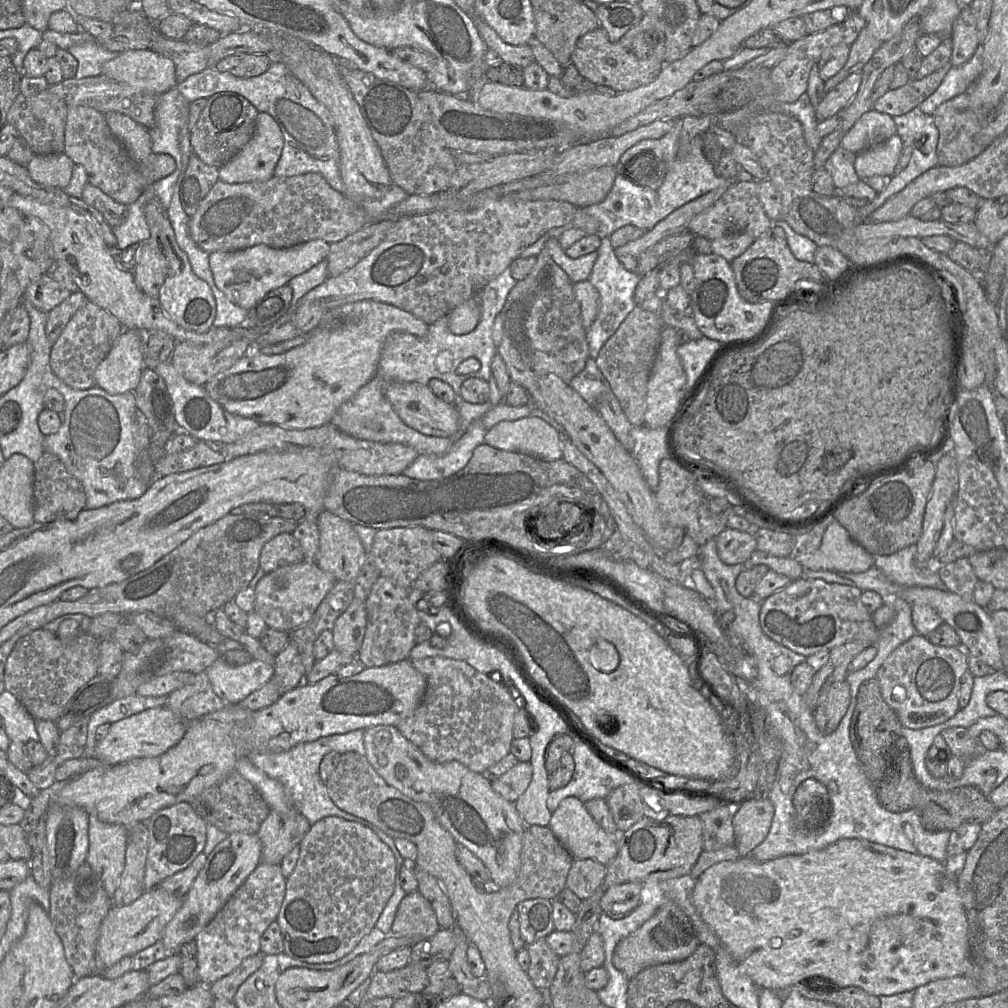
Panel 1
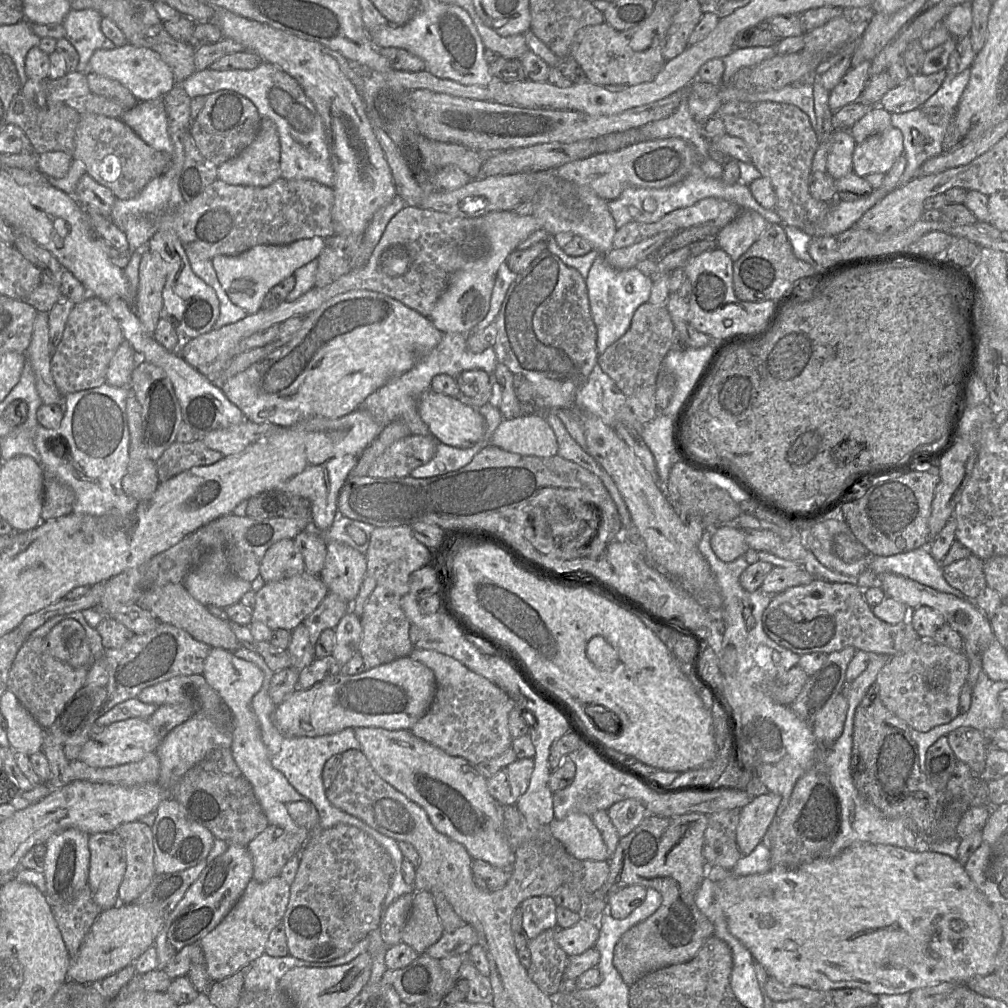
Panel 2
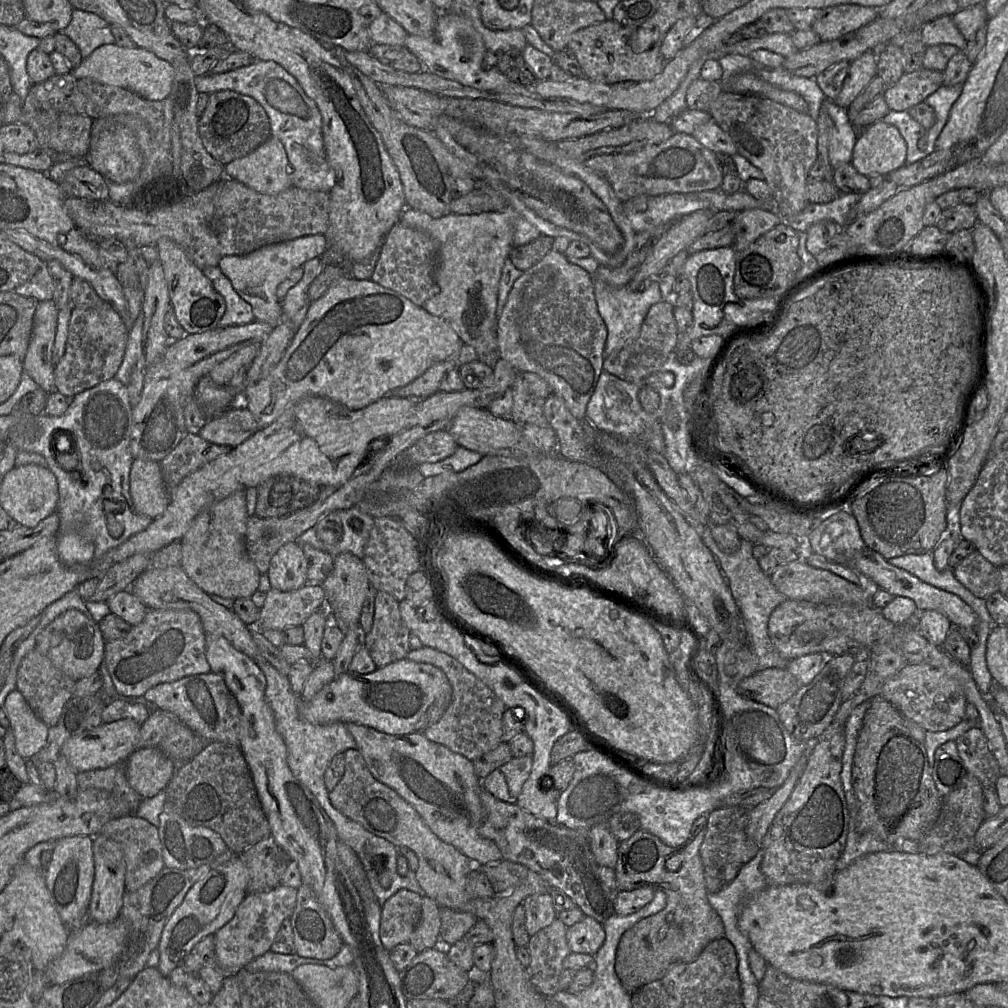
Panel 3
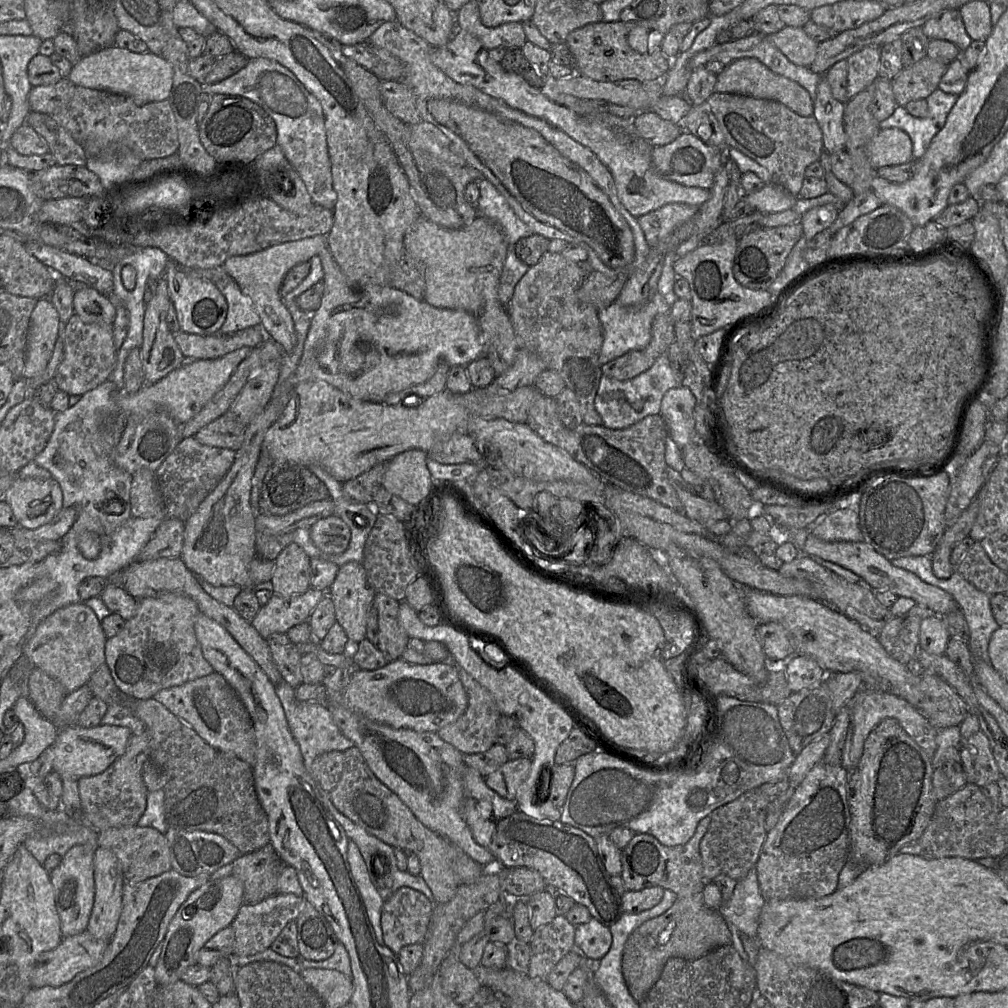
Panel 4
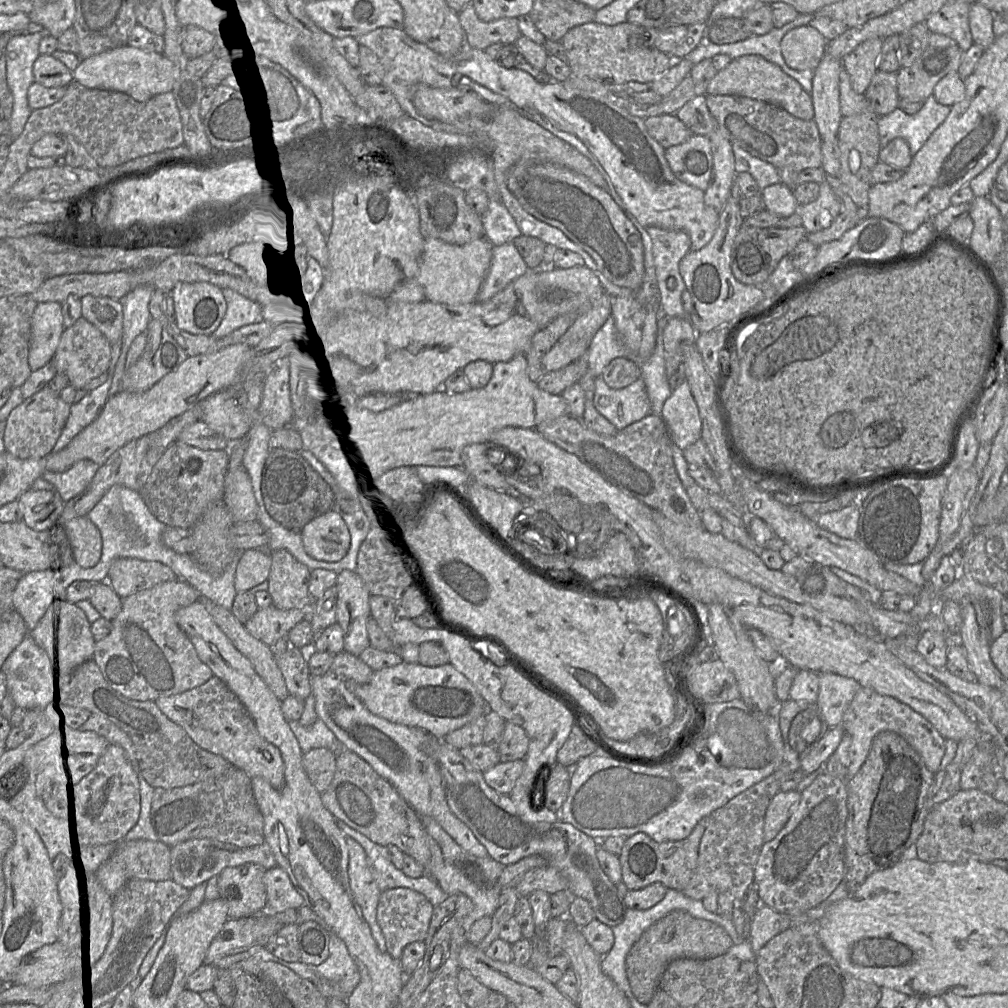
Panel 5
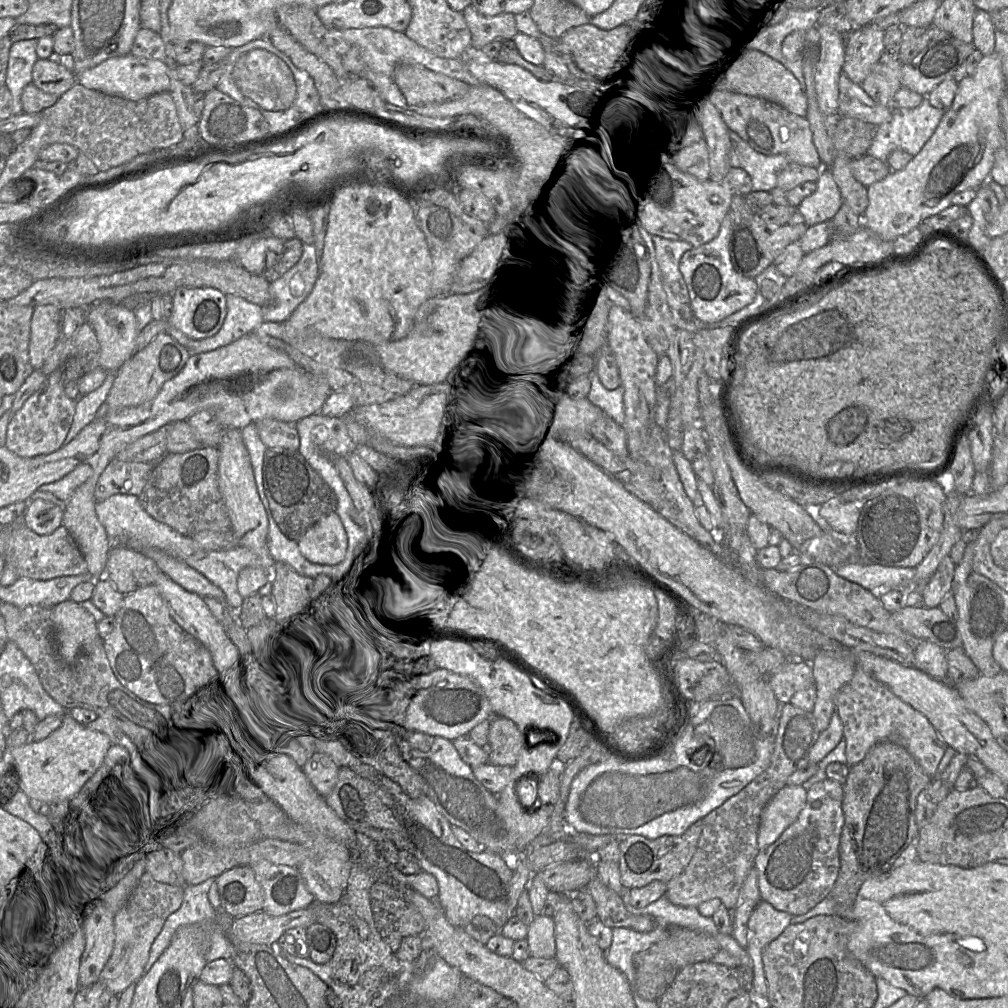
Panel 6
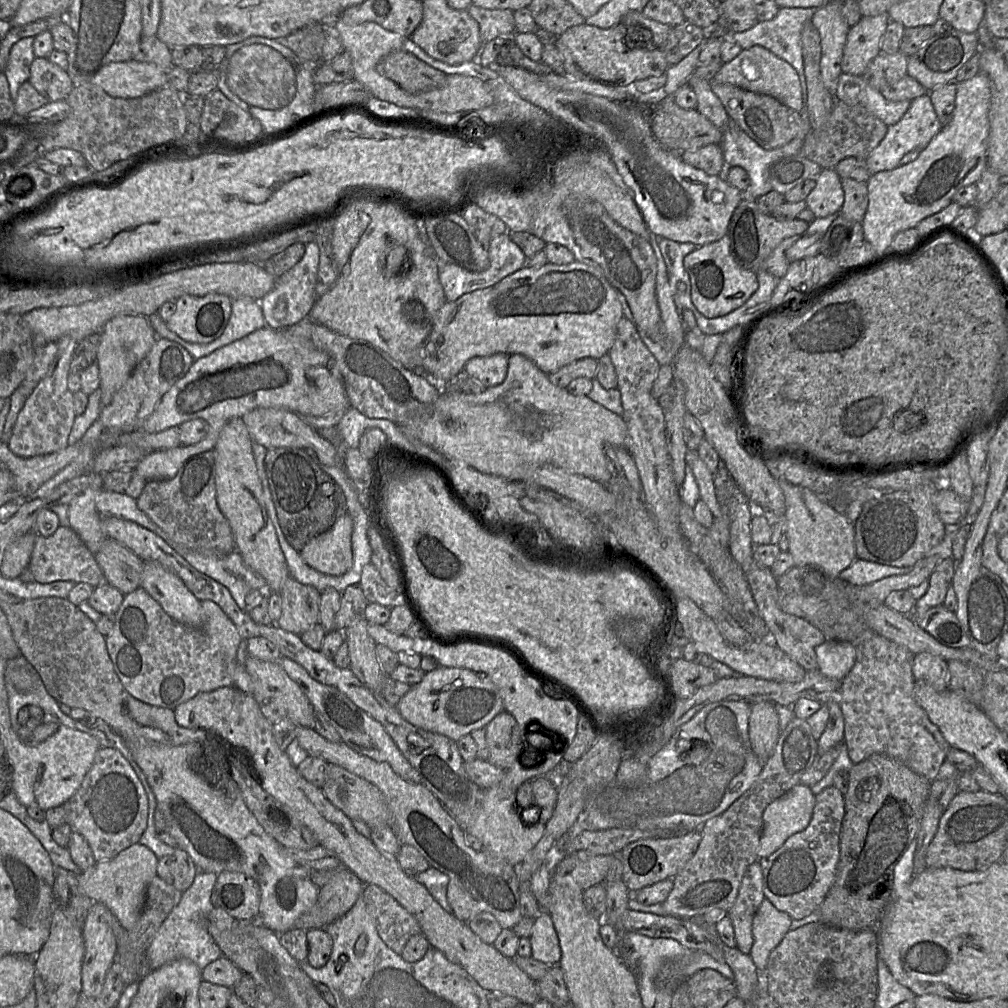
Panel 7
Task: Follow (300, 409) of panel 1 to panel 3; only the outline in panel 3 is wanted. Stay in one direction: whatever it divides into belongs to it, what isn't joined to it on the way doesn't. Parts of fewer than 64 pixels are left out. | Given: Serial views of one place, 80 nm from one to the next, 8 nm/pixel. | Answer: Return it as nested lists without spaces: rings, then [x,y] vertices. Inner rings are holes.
[[[342,276],[330,286],[323,296],[310,303],[303,323],[296,331],[294,338],[290,341],[280,361],[266,378],[250,384],[243,389],[240,393],[239,403],[236,403],[236,407],[245,407],[250,411],[256,422],[256,431],[273,423],[288,407],[307,396],[328,398],[345,405],[350,410],[359,410],[384,397],[393,395],[392,393],[394,391],[413,382],[437,362],[455,361],[457,367],[457,357],[464,345],[448,321],[428,313],[423,306],[417,306],[400,293],[385,288],[371,279],[358,280],[350,276]]]

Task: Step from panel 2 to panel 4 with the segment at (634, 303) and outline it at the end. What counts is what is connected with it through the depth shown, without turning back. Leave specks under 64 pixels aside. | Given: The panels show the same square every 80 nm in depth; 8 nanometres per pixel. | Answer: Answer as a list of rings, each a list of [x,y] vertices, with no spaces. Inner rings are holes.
[[[656,292],[650,301],[640,307],[621,305],[618,301],[598,311],[603,330],[603,343],[599,355],[599,364],[602,366],[627,352],[645,348],[651,340],[651,326],[653,319],[670,312],[671,306],[665,298]]]

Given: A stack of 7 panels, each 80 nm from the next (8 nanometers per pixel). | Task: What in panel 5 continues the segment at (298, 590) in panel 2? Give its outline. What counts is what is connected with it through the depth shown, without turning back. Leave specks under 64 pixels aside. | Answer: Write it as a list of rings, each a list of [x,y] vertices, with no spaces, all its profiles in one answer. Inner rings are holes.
[[[312,599],[304,607],[290,610],[278,609],[272,604],[259,609],[245,627],[253,637],[270,647],[280,638],[287,637],[292,628],[308,618],[312,612],[312,605],[314,605]]]

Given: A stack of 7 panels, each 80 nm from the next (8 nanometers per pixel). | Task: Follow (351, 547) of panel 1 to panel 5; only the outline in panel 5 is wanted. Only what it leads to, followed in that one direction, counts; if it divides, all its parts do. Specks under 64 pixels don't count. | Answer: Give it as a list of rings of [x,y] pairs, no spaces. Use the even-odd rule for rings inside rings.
[[[341,571],[335,586],[338,589],[337,623],[344,634],[344,652],[359,657],[370,646],[367,622],[371,616],[371,594],[356,571]]]

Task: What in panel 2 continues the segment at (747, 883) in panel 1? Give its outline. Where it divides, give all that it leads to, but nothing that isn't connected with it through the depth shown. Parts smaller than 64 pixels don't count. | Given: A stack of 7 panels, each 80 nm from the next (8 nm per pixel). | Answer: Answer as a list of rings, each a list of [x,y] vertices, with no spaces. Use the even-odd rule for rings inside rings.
[[[855,842],[845,848],[839,855],[835,857],[819,857],[809,863],[803,864],[796,869],[779,869],[771,868],[769,871],[760,874],[752,874],[747,876],[738,876],[731,872],[725,879],[714,882],[714,897],[717,904],[723,911],[729,932],[737,938],[751,953],[754,961],[762,965],[767,971],[769,977],[776,979],[786,986],[801,986],[814,990],[832,990],[843,988],[859,988],[861,990],[876,994],[902,994],[911,993],[912,991],[931,985],[937,985],[942,982],[955,982],[964,984],[975,976],[987,976],[994,974],[996,967],[997,954],[1003,940],[1003,931],[1000,918],[986,896],[978,889],[972,878],[967,873],[965,866],[960,864],[956,858],[946,854],[925,851],[918,852],[915,850],[905,849],[892,845],[872,844],[867,842]]]

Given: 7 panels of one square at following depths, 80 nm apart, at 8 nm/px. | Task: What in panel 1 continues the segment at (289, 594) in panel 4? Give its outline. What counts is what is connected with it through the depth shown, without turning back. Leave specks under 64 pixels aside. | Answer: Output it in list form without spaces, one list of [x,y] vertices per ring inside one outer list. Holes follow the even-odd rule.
[[[281,533],[263,546],[259,558],[259,567],[267,574],[279,567],[301,563],[304,560],[301,545],[293,533]]]

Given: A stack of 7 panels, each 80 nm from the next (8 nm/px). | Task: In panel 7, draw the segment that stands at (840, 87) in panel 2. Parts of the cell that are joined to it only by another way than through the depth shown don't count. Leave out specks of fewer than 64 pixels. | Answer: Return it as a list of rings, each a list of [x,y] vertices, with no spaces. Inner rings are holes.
[[[888,13],[875,16],[862,16],[859,22],[850,27],[843,50],[841,69],[843,73],[863,75],[868,64],[881,52],[881,41],[890,21]]]

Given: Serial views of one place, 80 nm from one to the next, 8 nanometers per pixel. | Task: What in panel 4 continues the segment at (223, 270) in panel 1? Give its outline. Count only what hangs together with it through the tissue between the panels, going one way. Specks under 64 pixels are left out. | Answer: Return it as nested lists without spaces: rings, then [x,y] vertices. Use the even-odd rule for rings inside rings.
[[[316,235],[276,244],[252,254],[232,256],[223,264],[228,275],[233,278],[241,291],[251,299],[267,338],[274,339],[284,348],[285,356],[282,358],[279,377],[274,388],[283,382],[290,383],[290,396],[294,389],[294,373],[301,359],[303,349],[300,349],[292,316],[282,302],[279,289],[290,269],[301,262],[310,261],[313,256],[319,255],[326,247],[327,237],[325,235]]]

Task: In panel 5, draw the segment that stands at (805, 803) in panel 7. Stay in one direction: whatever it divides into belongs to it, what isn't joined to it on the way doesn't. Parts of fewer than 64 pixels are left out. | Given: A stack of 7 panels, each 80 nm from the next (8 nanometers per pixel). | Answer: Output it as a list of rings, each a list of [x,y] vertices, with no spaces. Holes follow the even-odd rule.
[[[797,790],[778,792],[771,800],[764,817],[764,842],[773,840],[785,826],[801,798]]]

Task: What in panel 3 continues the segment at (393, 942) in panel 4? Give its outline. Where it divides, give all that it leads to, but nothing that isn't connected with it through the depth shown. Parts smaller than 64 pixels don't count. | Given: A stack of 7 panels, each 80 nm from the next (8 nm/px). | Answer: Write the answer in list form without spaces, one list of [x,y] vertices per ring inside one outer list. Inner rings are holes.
[[[407,889],[398,890],[381,907],[379,938],[391,951],[401,943],[408,943],[422,912],[422,897]]]

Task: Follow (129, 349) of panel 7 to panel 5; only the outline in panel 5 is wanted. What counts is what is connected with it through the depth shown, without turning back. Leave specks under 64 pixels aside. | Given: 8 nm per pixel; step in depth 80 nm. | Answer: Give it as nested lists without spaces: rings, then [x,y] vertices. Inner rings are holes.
[[[85,295],[80,298],[81,316],[93,324],[112,345],[123,334],[121,301],[105,296]]]

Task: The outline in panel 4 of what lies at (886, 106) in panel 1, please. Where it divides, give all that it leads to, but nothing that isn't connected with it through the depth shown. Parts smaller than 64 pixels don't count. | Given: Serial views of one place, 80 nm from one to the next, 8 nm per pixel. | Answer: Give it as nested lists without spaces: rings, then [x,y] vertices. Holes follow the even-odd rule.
[[[925,56],[910,67],[904,67],[893,79],[892,90],[899,106],[910,101],[926,99],[938,88],[948,64]]]

